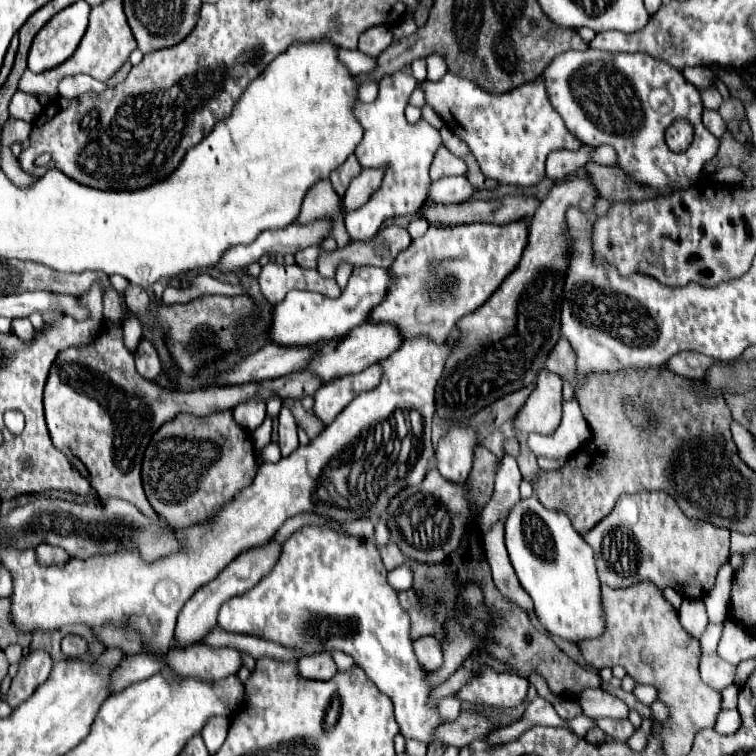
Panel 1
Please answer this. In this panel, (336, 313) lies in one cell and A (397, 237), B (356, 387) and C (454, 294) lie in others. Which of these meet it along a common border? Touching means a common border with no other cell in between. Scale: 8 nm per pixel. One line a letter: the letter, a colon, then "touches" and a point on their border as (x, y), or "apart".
A: touches (372, 265)
B: apart
C: touches (385, 293)

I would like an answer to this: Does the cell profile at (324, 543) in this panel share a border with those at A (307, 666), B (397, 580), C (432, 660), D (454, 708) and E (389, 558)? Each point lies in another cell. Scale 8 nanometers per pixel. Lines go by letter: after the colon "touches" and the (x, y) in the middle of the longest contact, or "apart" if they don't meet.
A: touches (317, 652)
B: touches (390, 583)
C: touches (417, 658)
D: touches (440, 712)
E: touches (379, 553)

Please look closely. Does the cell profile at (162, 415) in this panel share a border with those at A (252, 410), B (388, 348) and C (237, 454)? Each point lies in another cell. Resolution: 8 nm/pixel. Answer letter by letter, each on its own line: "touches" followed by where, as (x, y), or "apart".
A: touches (248, 398)
B: touches (313, 374)
C: touches (150, 442)

